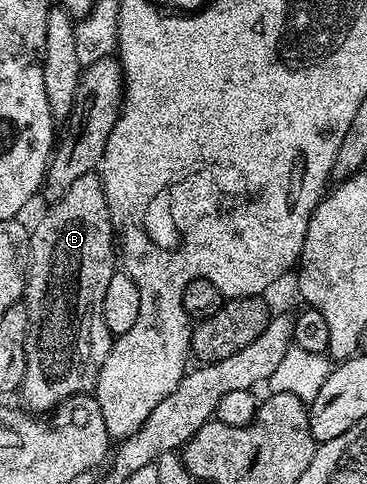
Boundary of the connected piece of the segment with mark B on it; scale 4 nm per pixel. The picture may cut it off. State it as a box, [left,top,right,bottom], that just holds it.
[17,171,117,414]

